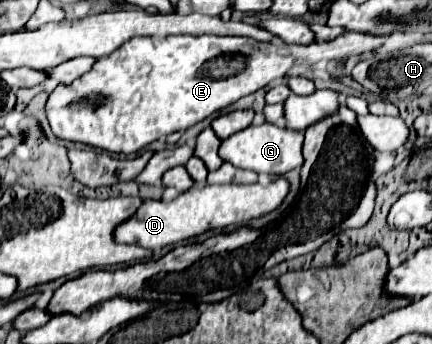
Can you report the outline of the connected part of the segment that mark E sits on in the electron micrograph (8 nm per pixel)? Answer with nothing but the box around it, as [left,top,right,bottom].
[47,35,381,155]

